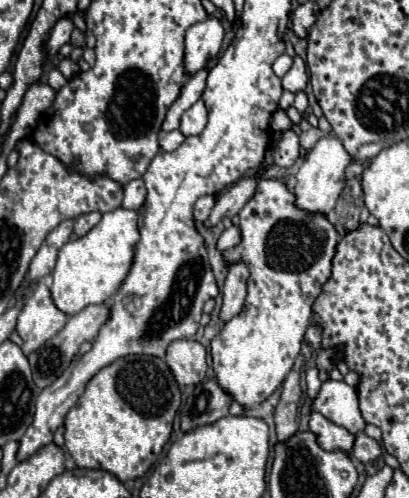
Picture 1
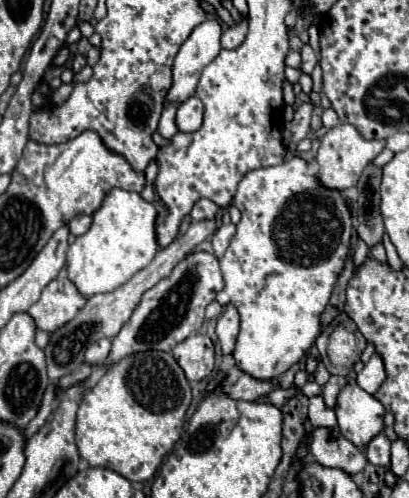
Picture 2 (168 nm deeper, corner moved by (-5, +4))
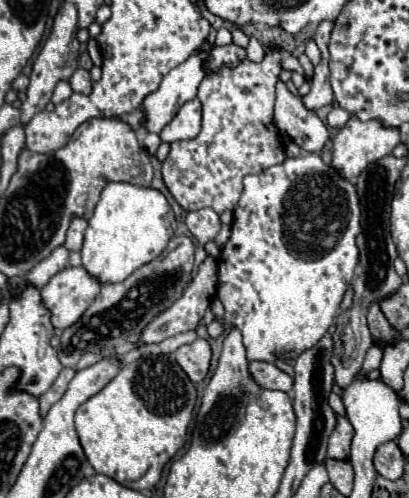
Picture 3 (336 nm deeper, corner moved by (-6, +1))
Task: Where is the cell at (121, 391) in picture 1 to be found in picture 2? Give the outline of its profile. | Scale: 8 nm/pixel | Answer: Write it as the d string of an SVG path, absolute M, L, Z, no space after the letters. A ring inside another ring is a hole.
M169 352L131 354L113 364L97 386L83 396L75 428L79 454L89 466L115 470L131 482L145 482L179 440L189 404L189 382Z

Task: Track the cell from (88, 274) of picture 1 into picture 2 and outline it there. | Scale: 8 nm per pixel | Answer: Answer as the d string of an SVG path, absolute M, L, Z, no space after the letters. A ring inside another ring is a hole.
M113 188L113 192L105 196L101 208L93 214L91 228L83 236L77 236L67 250L67 278L77 286L81 296L91 298L95 294L113 292L155 258L155 214L155 206L145 202L137 192Z

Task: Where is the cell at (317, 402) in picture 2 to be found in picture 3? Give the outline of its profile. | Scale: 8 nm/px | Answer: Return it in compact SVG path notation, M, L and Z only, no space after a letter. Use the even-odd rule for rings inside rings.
M338 417L338 427L330 435L328 443L328 457L346 461L350 457L350 441L354 437L354 427L346 417Z

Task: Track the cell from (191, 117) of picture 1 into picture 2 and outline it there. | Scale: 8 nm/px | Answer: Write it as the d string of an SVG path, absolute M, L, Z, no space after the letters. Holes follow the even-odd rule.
M191 96L185 102L181 102L175 122L177 122L177 128L181 132L195 132L197 128L201 128L201 124L203 124L203 104L201 104L201 100L197 96Z

